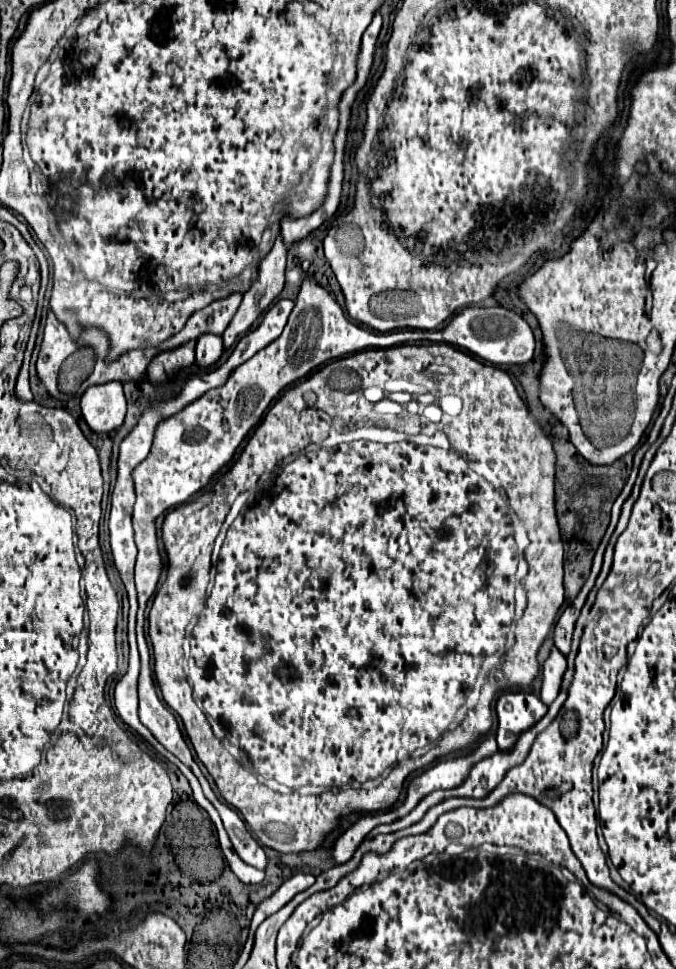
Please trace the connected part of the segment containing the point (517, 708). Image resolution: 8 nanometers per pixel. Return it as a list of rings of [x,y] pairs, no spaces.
[[[515,692],[501,696],[497,702],[497,744],[501,752],[513,750],[519,734],[523,730],[529,730],[529,726],[535,726],[543,716],[547,714],[547,706],[531,694]]]

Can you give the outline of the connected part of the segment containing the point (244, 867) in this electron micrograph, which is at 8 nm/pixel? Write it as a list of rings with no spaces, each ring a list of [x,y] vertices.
[[[227,842],[223,844],[223,854],[225,854],[225,860],[227,860],[229,868],[233,870],[233,874],[235,874],[243,884],[259,884],[259,882],[263,882],[265,872],[261,872],[261,870],[249,866],[249,864],[245,864],[245,862],[235,854],[235,850],[231,848],[231,844],[227,844]]]

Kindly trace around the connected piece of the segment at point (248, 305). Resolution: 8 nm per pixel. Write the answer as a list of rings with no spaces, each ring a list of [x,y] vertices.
[[[283,238],[275,240],[273,250],[259,264],[259,278],[253,282],[251,290],[243,296],[243,302],[233,316],[231,324],[223,334],[223,348],[229,350],[237,338],[249,332],[249,328],[257,322],[257,318],[269,308],[269,304],[281,294],[285,284],[285,256],[287,248]]]

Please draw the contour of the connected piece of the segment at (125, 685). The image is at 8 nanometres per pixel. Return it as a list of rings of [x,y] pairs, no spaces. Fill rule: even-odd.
[[[129,638],[129,666],[127,666],[127,672],[115,684],[115,708],[117,708],[121,720],[127,726],[131,726],[133,730],[137,730],[149,744],[155,746],[157,752],[161,752],[169,760],[177,762],[177,758],[171,752],[167,752],[165,746],[159,744],[155,740],[155,736],[139,722],[139,716],[137,716],[137,678],[139,678],[139,652],[137,652],[137,642],[135,642],[135,638]]]

